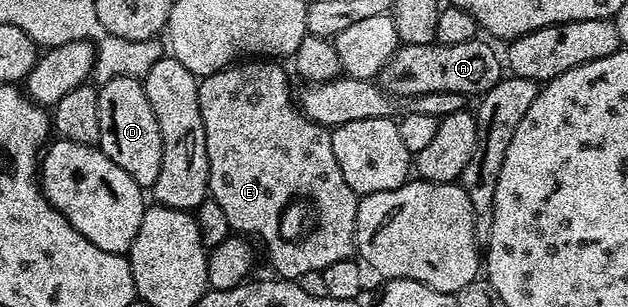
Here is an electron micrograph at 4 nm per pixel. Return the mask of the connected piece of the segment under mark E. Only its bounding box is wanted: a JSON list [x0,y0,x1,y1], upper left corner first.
[199,60,359,280]

